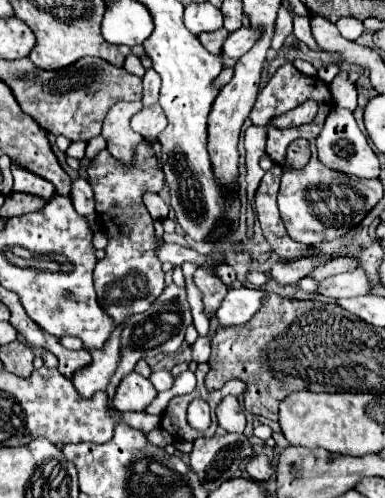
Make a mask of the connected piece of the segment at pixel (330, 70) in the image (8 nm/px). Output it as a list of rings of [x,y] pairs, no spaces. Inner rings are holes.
[[[333,62],[333,64],[325,66],[325,68],[321,68],[317,76],[319,76],[319,78],[325,82],[325,84],[331,84],[331,80],[333,80],[333,78],[339,74],[339,66],[341,66],[339,62]]]

